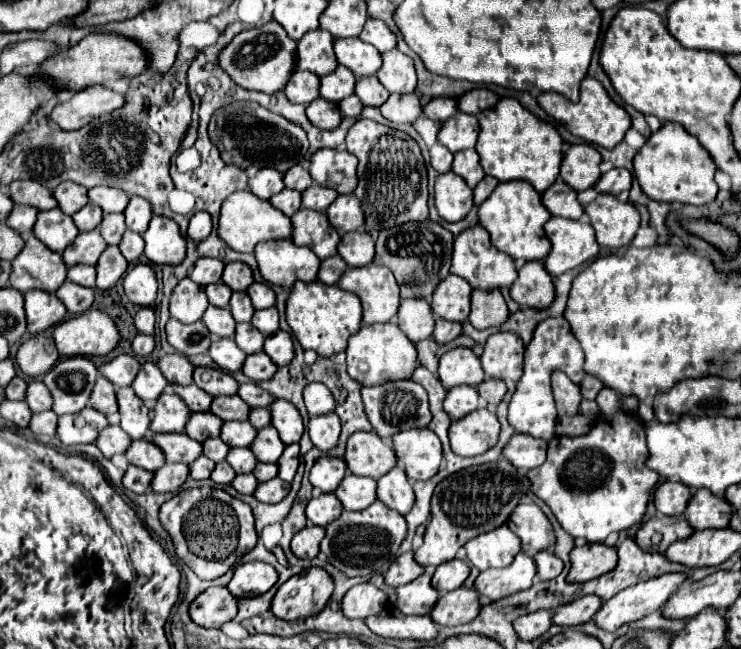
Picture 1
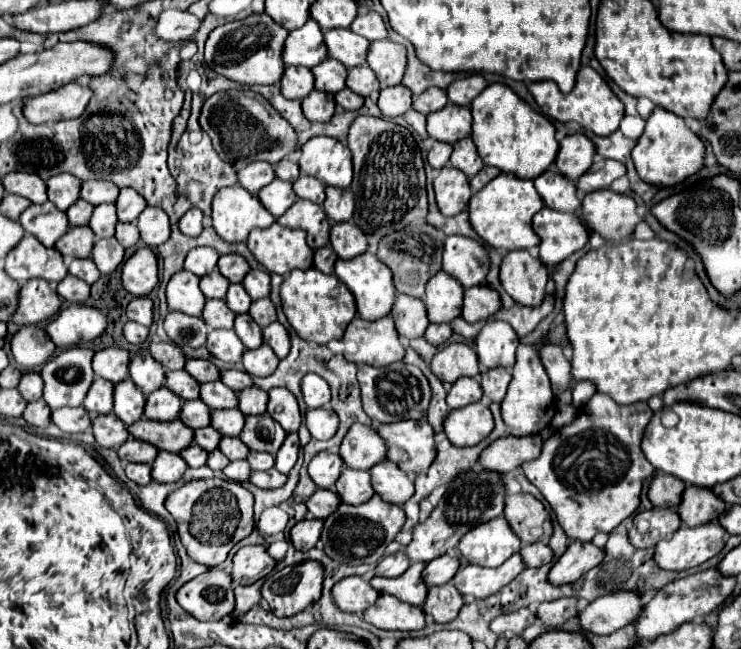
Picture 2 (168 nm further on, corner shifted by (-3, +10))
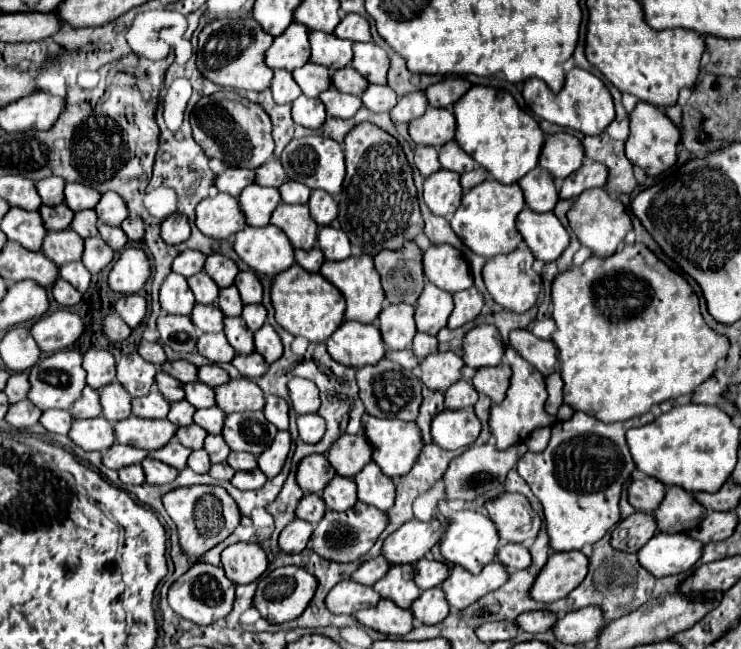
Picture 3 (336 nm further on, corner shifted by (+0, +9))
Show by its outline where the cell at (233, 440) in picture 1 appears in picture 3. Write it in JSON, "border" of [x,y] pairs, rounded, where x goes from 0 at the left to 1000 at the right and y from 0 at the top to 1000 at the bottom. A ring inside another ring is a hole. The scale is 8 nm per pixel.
{"border":[[[291,626],[262,635],[262,653],[273,656],[281,669],[297,669],[297,663],[302,656],[302,644],[305,644],[305,638],[300,632],[291,632]]]}

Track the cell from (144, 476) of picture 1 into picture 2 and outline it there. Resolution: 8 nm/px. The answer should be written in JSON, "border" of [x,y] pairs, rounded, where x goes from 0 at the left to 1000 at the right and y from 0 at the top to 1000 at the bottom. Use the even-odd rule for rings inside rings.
{"border":[[[171,713],[169,716],[169,729],[177,741],[182,741],[185,747],[198,747],[204,744],[204,716],[193,716],[193,713]]]}

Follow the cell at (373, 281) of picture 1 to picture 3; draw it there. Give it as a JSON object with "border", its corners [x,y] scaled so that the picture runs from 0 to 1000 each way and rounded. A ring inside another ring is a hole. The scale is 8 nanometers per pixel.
{"border":[[[497,391],[472,394],[472,398],[459,401],[459,404],[437,404],[432,413],[432,422],[443,435],[448,435],[467,459],[467,481],[464,481],[467,493],[480,493],[489,499],[505,499],[507,496],[513,478],[518,475],[521,459],[518,459],[518,447],[513,441],[513,425],[507,422],[505,404],[502,404],[502,398],[497,398]]]}

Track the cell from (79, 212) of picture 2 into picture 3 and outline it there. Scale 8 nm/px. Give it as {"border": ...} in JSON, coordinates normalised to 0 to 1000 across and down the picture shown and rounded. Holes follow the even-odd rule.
{"border":[[[54,317],[54,333],[65,354],[89,354],[100,336],[100,327],[92,317]]]}

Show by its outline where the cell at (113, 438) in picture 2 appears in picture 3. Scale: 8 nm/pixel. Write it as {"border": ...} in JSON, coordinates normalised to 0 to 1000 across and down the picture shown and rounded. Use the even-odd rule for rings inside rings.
{"border":[[[138,641],[124,647],[100,647],[92,675],[116,696],[138,696],[157,678],[157,672],[151,669],[151,653]]]}

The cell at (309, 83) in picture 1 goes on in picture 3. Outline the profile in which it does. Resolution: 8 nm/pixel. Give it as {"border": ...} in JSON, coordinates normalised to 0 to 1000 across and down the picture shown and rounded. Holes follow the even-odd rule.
{"border":[[[372,108],[367,123],[367,148],[372,160],[394,160],[405,148],[405,136],[399,133],[394,114],[389,108]]]}

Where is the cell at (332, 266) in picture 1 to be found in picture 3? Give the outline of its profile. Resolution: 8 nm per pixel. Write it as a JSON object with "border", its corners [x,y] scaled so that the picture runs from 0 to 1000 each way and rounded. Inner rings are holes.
{"border":[[[424,379],[416,388],[413,385],[399,385],[397,398],[399,398],[399,407],[408,410],[410,416],[416,416],[416,419],[429,419],[435,404],[437,404],[437,391],[432,391],[429,379]]]}

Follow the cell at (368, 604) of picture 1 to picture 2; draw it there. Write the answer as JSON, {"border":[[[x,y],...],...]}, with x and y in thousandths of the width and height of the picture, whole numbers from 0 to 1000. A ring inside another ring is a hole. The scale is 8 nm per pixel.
{"border":[[[484,886],[468,889],[457,898],[452,898],[449,904],[449,923],[452,929],[468,941],[468,945],[487,945],[495,935],[501,935],[511,920],[511,911],[503,908],[498,901],[498,895],[493,895]]]}

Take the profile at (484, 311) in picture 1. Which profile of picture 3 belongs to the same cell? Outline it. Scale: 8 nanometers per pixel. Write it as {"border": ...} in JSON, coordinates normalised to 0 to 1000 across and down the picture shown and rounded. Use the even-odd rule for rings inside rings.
{"border":[[[640,441],[632,444],[632,447],[615,450],[610,456],[613,456],[613,478],[605,490],[605,505],[618,505],[629,496],[637,496],[653,471],[653,459]]]}

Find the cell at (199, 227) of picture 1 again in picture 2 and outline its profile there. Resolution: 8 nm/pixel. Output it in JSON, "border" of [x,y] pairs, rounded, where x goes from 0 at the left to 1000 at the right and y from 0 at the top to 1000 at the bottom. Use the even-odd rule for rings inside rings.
{"border":[[[255,322],[242,341],[242,353],[255,365],[266,365],[274,356],[274,328],[269,322]]]}

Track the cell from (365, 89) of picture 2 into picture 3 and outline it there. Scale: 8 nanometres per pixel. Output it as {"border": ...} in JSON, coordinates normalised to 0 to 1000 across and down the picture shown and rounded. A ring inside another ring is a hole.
{"border":[[[467,102],[467,105],[459,105],[448,114],[448,133],[456,142],[486,148],[497,136],[497,123],[489,120],[489,114],[480,114],[480,108],[475,108],[472,102]]]}

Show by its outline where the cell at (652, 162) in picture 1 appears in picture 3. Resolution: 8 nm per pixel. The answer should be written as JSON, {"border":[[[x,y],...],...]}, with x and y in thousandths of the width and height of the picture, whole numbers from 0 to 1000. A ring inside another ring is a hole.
{"border":[[[861,157],[848,179],[850,185],[850,210],[845,216],[845,240],[856,256],[864,256],[874,271],[888,271],[899,259],[910,256],[912,250],[912,222],[918,219],[915,194],[904,188],[896,169],[874,160]]]}

